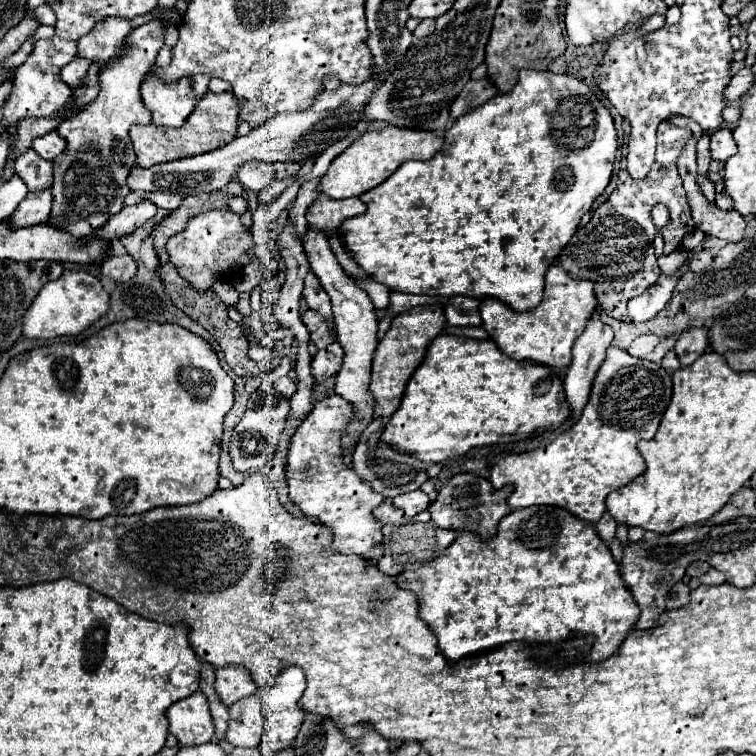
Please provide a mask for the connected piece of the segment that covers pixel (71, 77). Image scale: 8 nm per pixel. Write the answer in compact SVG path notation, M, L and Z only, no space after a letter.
M74 56L72 62L62 68L60 76L62 76L62 80L64 80L68 86L76 88L76 86L80 86L80 82L84 82L84 76L86 76L90 64L92 64L92 62L90 62L88 58L78 58L78 56Z

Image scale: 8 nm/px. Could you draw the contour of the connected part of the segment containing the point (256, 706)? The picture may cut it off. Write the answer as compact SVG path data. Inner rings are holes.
M248 696L230 706L230 724L226 730L226 740L232 746L256 748L262 738L264 714L260 706L260 698Z

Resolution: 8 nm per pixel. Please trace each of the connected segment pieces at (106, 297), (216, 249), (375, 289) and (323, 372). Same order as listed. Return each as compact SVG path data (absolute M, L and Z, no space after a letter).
M64 270L58 280L44 284L24 314L24 336L26 338L56 338L56 336L76 336L86 326L104 316L110 308L110 294L104 292L100 278L86 270Z
M210 210L188 220L186 228L166 242L166 252L170 262L176 266L178 274L186 278L196 290L206 292L218 280L234 280L238 270L254 262L254 238L250 228L244 228L240 216L232 210Z
M358 280L358 282L360 282L360 286L368 292L368 296L370 296L370 300L374 302L374 308L376 308L376 310L388 306L388 292L390 292L390 290L388 290L384 284L380 284L380 282L362 282L362 280Z
M332 342L326 348L318 350L314 360L312 360L314 380L324 382L326 378L334 376L342 366L342 358L344 358L344 350L342 350L342 346L338 342Z

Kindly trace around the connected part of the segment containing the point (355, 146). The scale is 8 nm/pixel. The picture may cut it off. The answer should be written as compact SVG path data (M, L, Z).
M384 126L380 130L364 132L358 136L340 156L330 162L328 172L320 178L318 190L328 198L360 196L380 182L384 182L406 160L430 160L442 146L442 138L424 130L406 130L396 126Z

